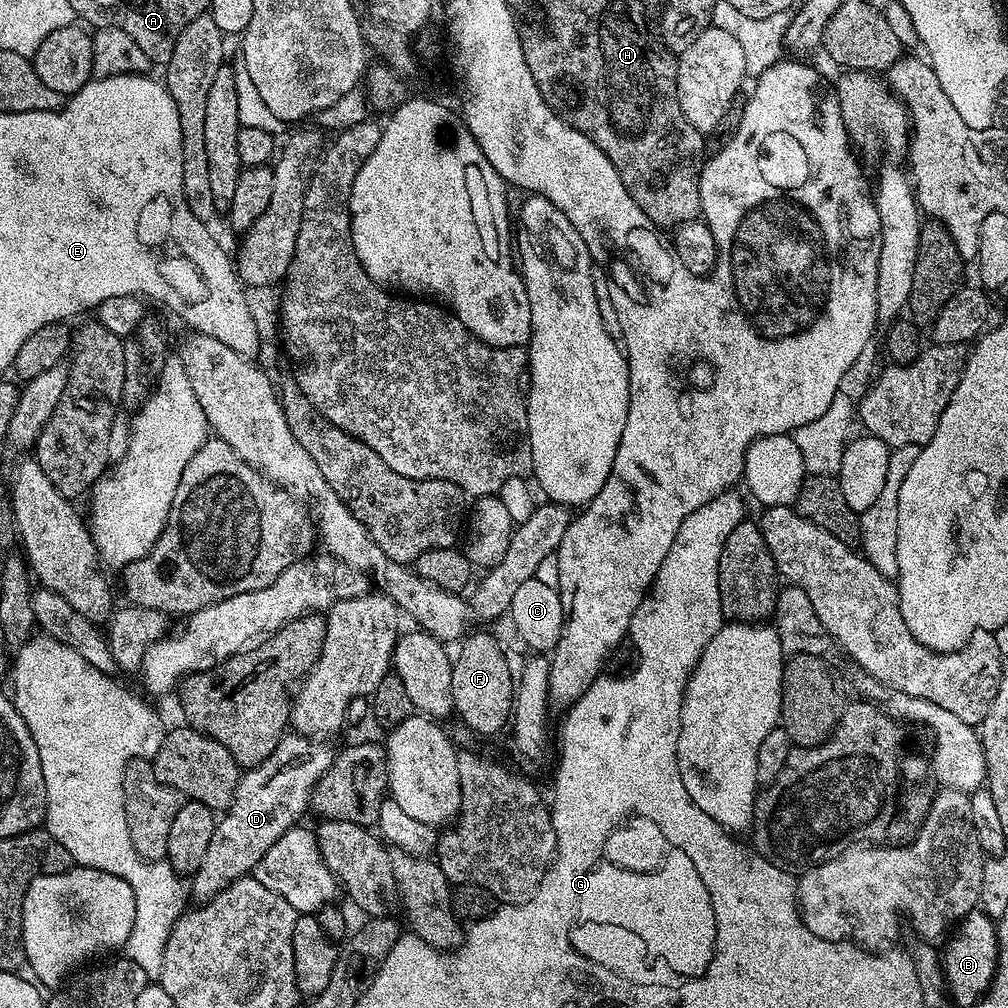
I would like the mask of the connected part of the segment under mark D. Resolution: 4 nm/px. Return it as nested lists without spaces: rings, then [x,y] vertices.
[[[286,734],[274,746],[274,754],[241,775],[232,805],[216,821],[216,829],[196,872],[190,876],[190,896],[196,902],[212,900],[234,880],[241,880],[255,869],[256,863],[270,850],[286,830],[297,827],[310,808],[312,791],[332,765],[334,748],[324,738]]]

